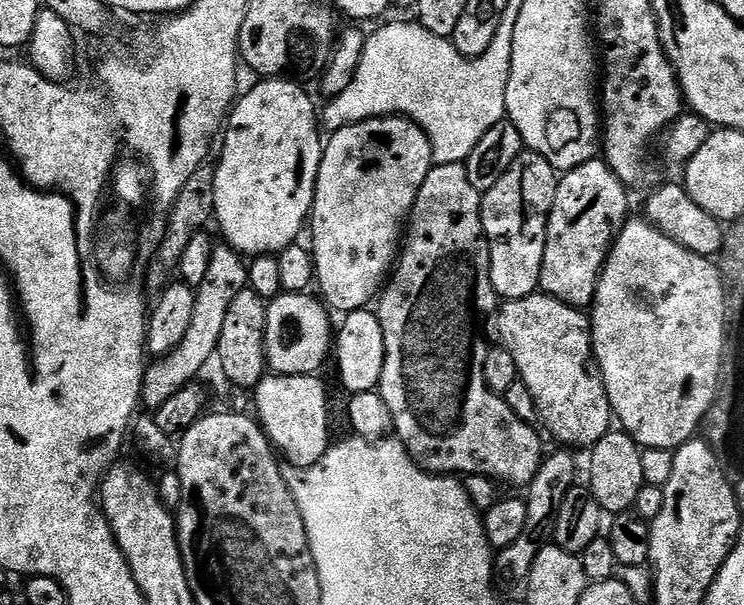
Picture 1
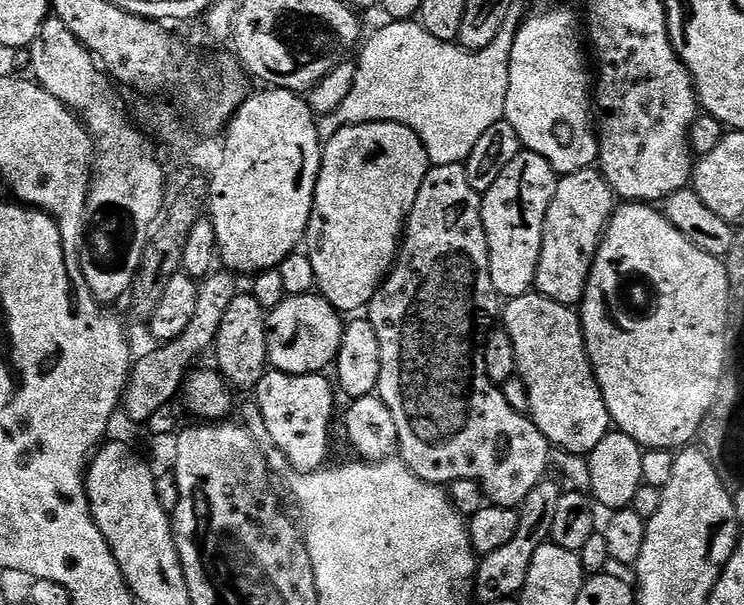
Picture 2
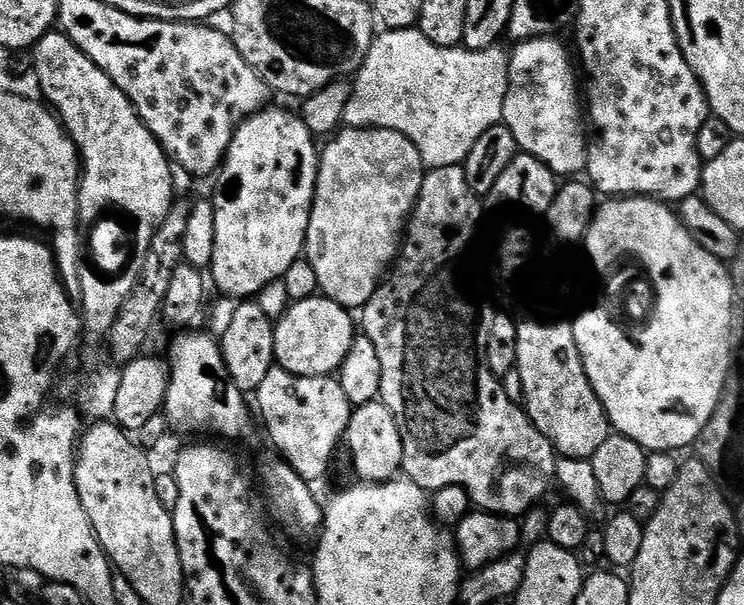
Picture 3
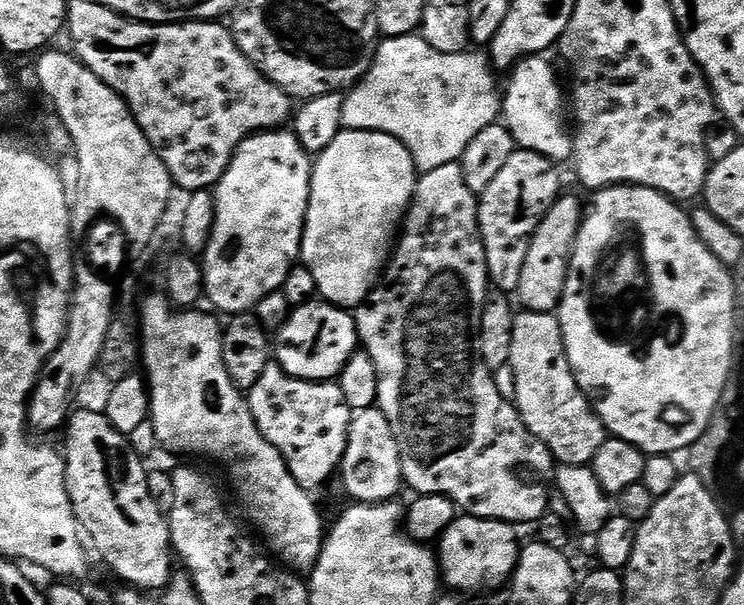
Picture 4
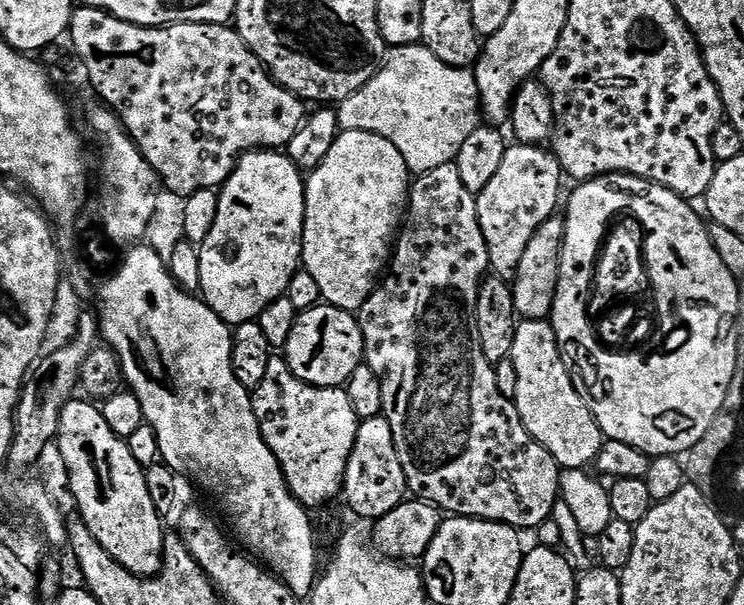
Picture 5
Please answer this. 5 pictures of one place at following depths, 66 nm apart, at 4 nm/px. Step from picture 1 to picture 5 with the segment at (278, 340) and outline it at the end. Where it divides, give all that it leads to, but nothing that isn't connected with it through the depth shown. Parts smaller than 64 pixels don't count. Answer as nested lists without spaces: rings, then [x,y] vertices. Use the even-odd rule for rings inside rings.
[[[321,302],[297,315],[294,330],[290,330],[290,338],[284,343],[282,356],[288,362],[288,369],[302,382],[319,388],[347,385],[350,374],[365,363],[360,321],[351,312]]]

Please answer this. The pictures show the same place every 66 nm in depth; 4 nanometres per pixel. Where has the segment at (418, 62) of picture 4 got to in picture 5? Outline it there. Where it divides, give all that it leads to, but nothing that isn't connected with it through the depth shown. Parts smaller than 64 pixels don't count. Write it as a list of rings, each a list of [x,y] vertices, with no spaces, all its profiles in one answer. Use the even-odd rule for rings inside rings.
[[[420,42],[393,47],[370,82],[339,101],[338,115],[343,131],[378,134],[398,146],[413,177],[453,163],[466,138],[482,124],[475,71],[447,64]]]

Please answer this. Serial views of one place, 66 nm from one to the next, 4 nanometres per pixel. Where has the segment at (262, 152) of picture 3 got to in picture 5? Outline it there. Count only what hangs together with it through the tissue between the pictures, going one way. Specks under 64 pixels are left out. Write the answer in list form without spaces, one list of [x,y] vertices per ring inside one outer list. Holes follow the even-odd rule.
[[[253,150],[247,152],[236,163],[236,169],[230,174],[230,178],[219,189],[220,201],[218,202],[218,218],[214,218],[214,227],[210,229],[210,234],[206,234],[203,244],[199,245],[200,261],[202,262],[202,282],[200,283],[199,295],[205,304],[223,318],[225,324],[235,326],[245,324],[251,320],[259,321],[260,315],[274,301],[287,293],[290,286],[290,278],[298,271],[302,264],[304,255],[304,185],[305,177],[302,170],[296,165],[291,155],[285,154],[280,150]]]

